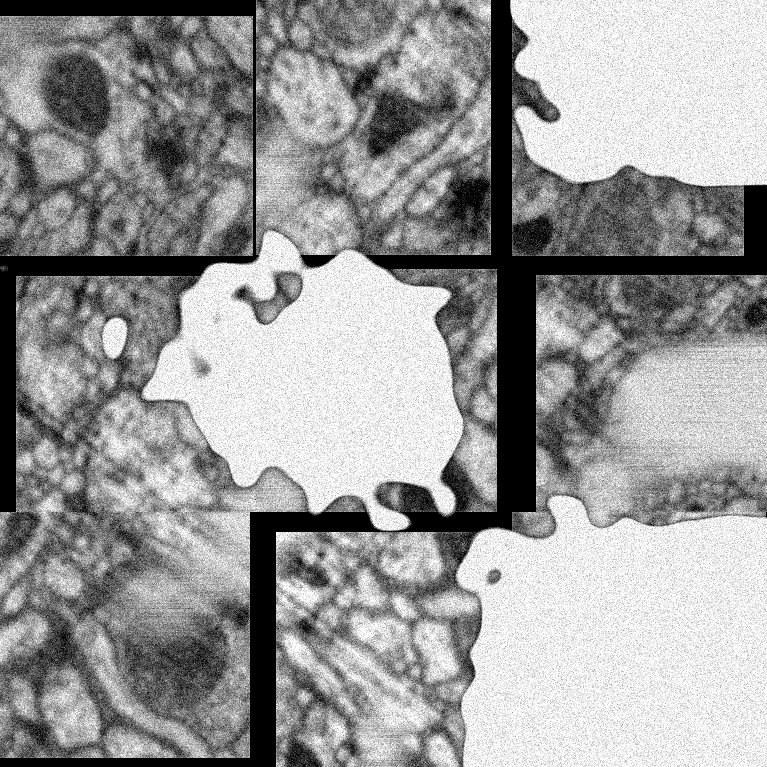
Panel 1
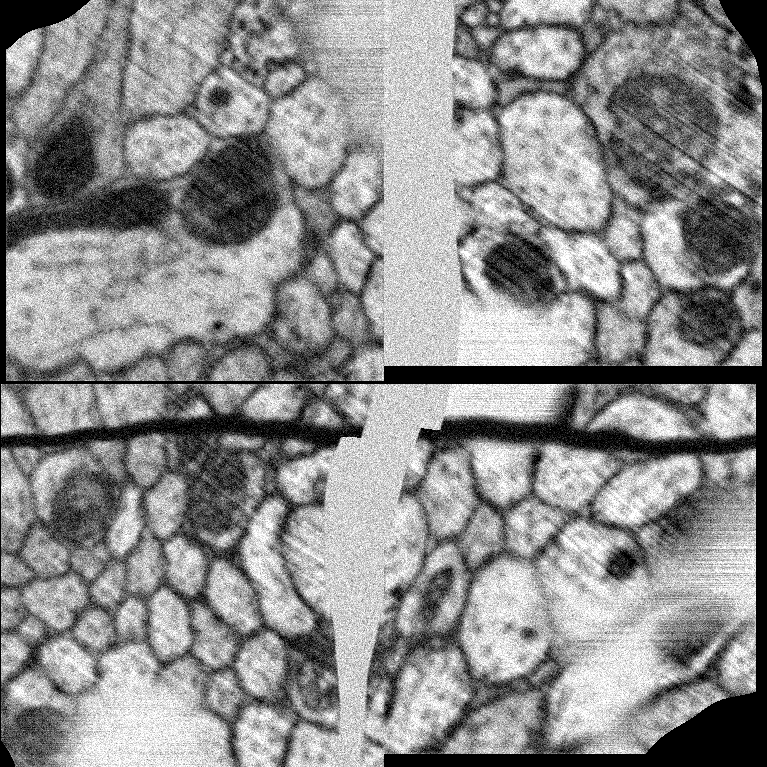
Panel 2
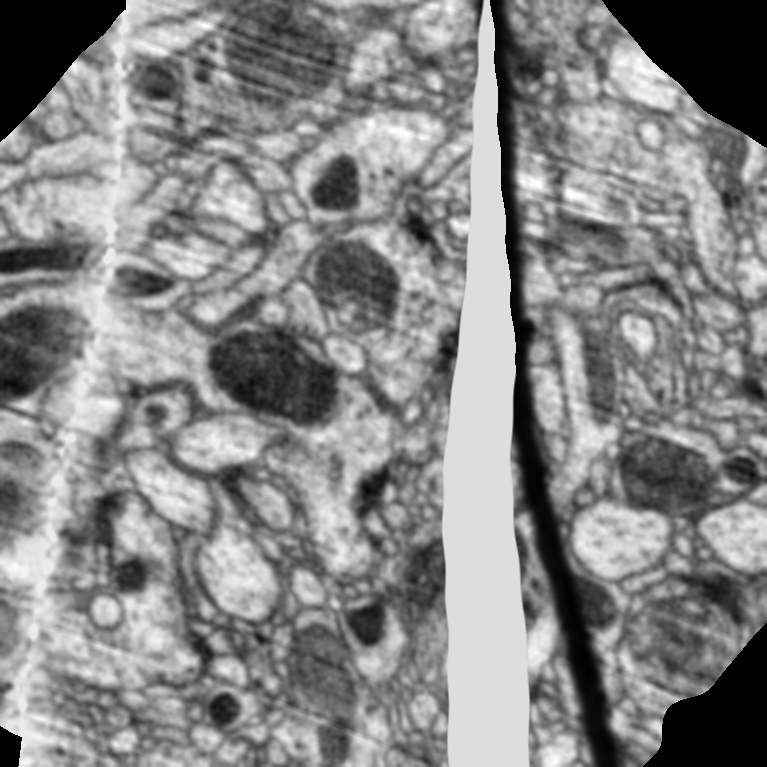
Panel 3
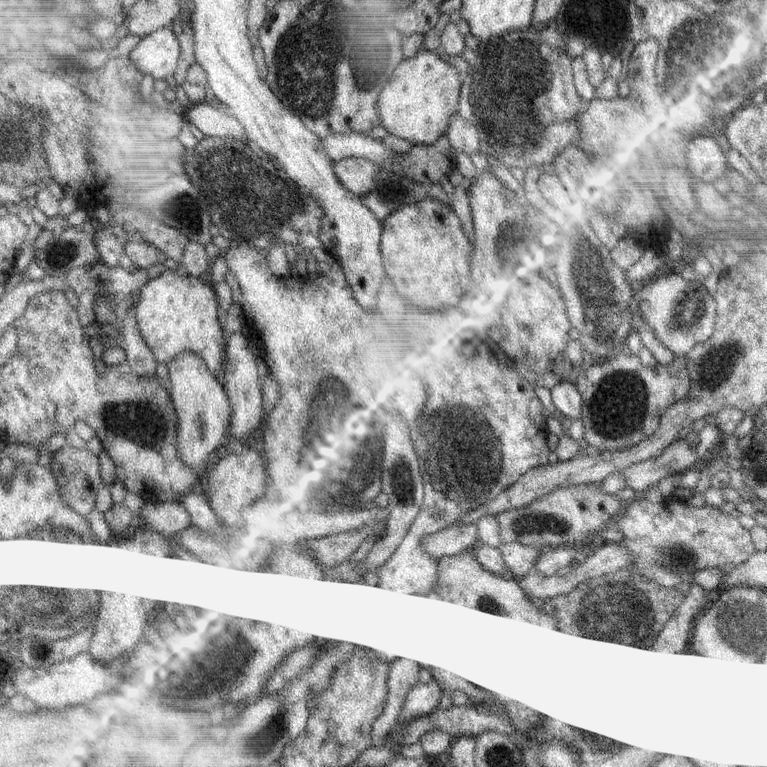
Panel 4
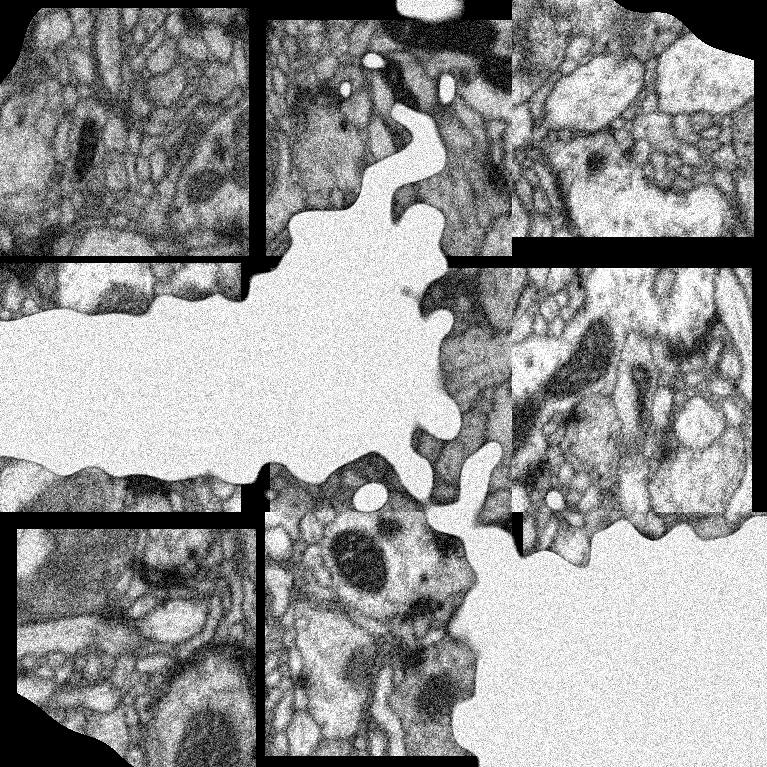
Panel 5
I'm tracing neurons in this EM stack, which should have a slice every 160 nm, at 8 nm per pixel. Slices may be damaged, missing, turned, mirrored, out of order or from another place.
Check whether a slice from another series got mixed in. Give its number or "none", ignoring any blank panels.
2

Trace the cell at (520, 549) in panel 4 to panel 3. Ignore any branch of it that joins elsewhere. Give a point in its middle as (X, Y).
(269, 175)

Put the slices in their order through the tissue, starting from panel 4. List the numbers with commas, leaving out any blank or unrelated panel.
4, 3, 1, 5

